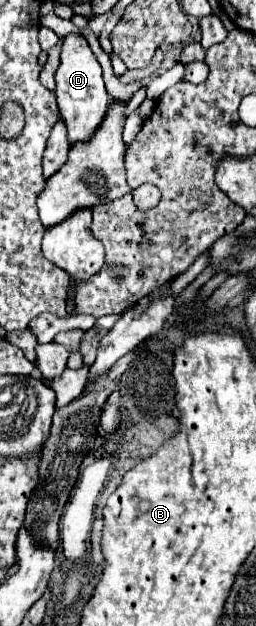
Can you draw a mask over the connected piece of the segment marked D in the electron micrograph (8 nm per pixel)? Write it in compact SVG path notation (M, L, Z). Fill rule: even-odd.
M68 33L64 37L62 53L60 53L60 67L56 71L56 97L58 97L60 115L68 127L70 143L86 141L104 119L104 113L108 107L108 91L102 81L102 67L96 61L82 33Z

